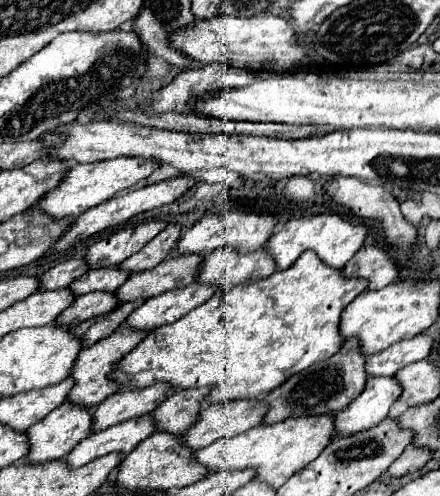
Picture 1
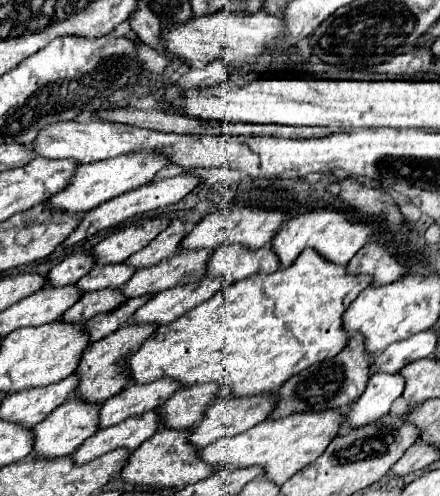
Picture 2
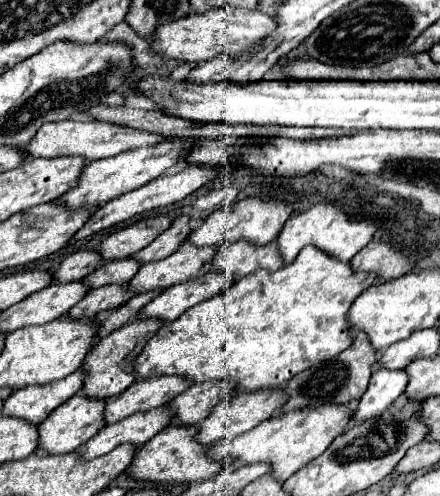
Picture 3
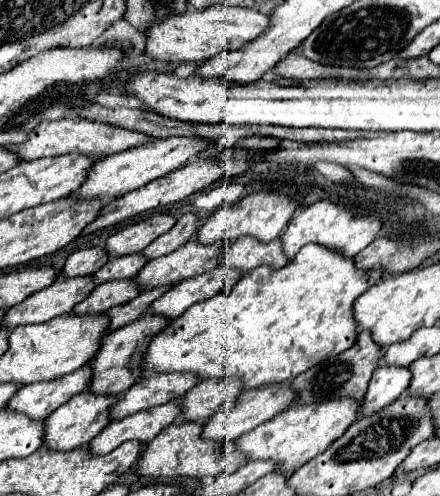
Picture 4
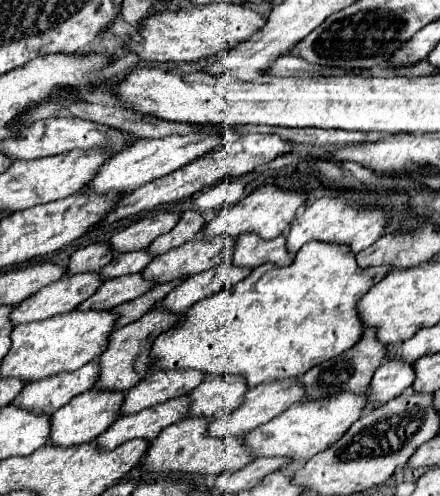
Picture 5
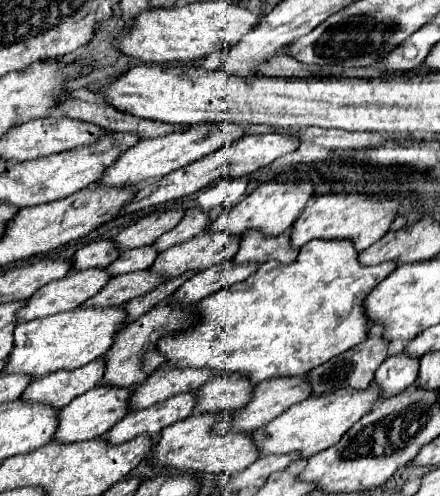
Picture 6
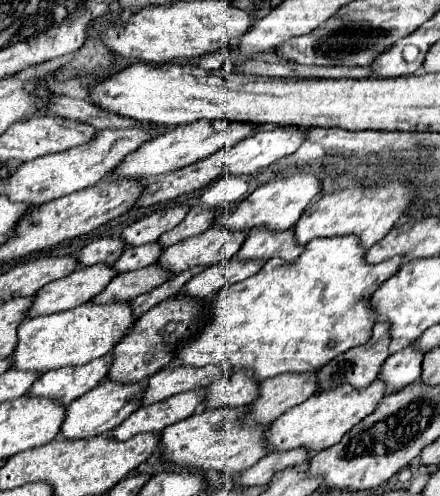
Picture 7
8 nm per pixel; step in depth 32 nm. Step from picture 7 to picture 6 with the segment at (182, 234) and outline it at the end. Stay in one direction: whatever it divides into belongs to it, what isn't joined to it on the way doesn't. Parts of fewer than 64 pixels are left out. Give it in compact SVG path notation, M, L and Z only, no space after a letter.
M200 208L186 210L186 214L180 220L180 224L176 228L172 228L170 232L162 234L152 244L152 248L156 248L156 252L164 252L164 250L168 250L168 248L172 248L176 244L182 244L186 240L192 240L194 236L202 234L206 228L208 228L208 216Z

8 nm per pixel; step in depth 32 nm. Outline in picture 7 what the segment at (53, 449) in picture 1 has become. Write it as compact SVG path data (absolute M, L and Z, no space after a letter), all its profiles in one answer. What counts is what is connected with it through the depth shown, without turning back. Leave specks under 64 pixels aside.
M102 382L78 400L70 402L66 406L66 414L60 426L58 436L64 440L80 440L80 438L92 438L100 436L104 432L110 432L120 424L120 420L128 418L134 410L138 410L138 398L142 394L144 386L142 384L114 384L114 382Z

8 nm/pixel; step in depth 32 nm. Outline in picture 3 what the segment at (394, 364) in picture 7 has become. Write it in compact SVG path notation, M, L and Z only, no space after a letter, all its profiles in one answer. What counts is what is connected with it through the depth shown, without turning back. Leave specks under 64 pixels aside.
M376 370L370 378L368 390L356 404L352 412L352 422L362 424L364 420L372 420L374 416L382 416L392 402L404 392L408 384L408 376L404 370Z

